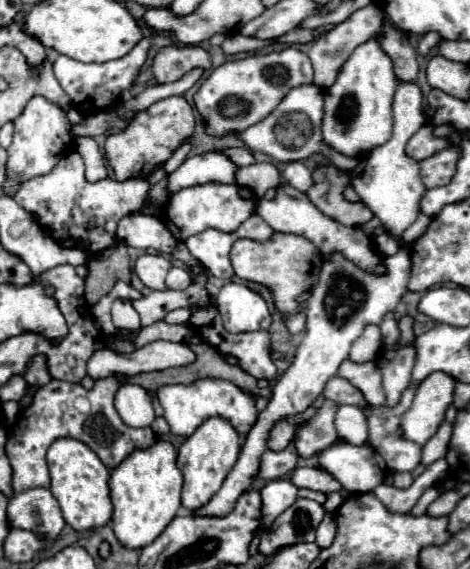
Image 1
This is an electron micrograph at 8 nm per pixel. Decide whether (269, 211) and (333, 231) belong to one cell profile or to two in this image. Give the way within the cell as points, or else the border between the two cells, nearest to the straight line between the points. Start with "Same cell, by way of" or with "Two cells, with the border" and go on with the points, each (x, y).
Same cell, by way of (302, 221)

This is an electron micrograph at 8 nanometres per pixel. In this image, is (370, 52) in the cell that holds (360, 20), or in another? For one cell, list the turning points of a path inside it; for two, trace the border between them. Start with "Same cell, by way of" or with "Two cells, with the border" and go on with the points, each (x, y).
Two cells, with the border (323, 89), (334, 84), (340, 68), (342, 68), (344, 62), (350, 58), (358, 46), (377, 37)

